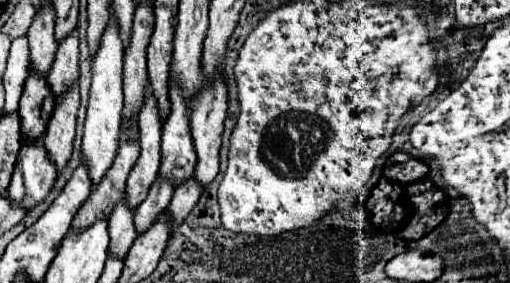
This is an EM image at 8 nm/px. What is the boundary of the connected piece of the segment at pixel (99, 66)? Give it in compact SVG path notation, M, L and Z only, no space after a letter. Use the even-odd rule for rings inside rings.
M110 16L110 24L102 36L100 50L96 52L92 60L92 86L90 86L90 100L88 100L88 112L86 112L86 124L84 124L84 138L82 138L82 154L84 162L92 180L92 186L104 178L104 174L110 170L116 150L120 146L118 134L120 134L120 120L122 120L122 58L124 48L118 36L116 18Z

